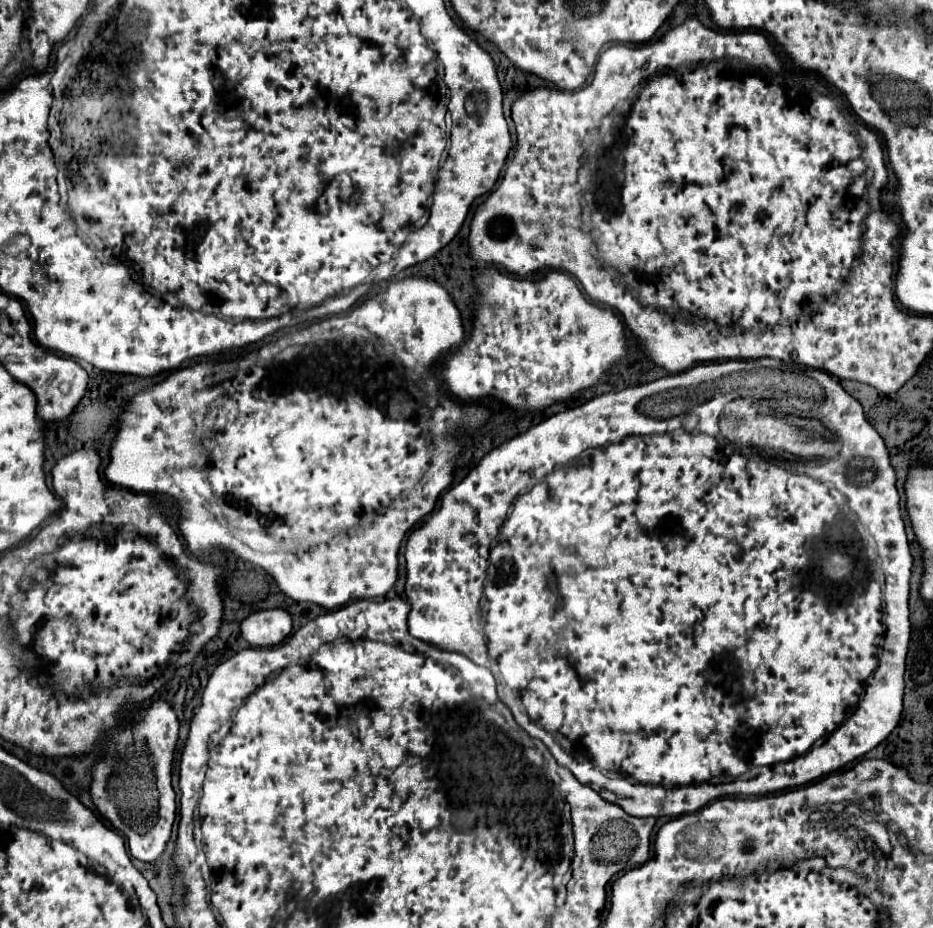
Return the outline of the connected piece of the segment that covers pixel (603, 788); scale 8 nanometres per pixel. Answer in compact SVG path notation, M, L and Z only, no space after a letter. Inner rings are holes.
M761 358L761 360L749 360L749 362L747 362L747 364L745 364L745 362L743 362L743 364L739 364L739 370L741 370L741 372L739 372L739 374L735 374L735 372L737 372L737 370L735 370L735 368L737 368L737 366L735 366L735 360L729 360L729 362L710 362L710 363L702 363L702 364L697 364L697 365L695 365L695 366L693 366L693 368L689 368L689 370L685 370L685 372L681 372L681 374L671 374L671 376L665 376L665 378L659 378L659 380L655 380L655 382L649 382L649 384L643 384L643 386L635 386L635 388L626 388L626 389L624 389L624 390L621 390L621 391L617 391L617 392L610 392L610 393L607 393L607 394L603 394L603 395L601 395L601 396L597 396L597 398L593 398L593 400L589 400L589 402L585 402L585 404L581 404L581 406L575 406L575 408L569 408L569 410L565 410L565 411L563 411L563 412L557 412L557 414L553 414L553 416L551 416L551 418L547 418L547 420L543 420L543 422L539 422L539 424L537 424L537 426L531 426L531 428L529 428L529 430L527 430L527 432L523 432L523 434L519 434L519 436L515 436L515 438L511 438L511 440L507 440L507 442L503 442L503 444L501 444L501 446L497 446L497 448L493 448L493 450L491 450L491 452L489 452L489 454L485 454L485 456L483 456L483 458L481 458L481 462L479 462L479 464L477 464L477 466L475 466L475 468L473 468L473 470L471 470L471 472L469 472L469 474L467 474L467 476L465 476L465 478L463 478L463 480L461 480L461 482L459 482L459 484L455 484L455 486L451 486L451 488L449 488L449 490L447 490L447 492L445 492L445 496L443 496L443 498L441 498L441 506L439 506L439 510L437 510L437 512L433 512L433 514L431 514L431 516L429 516L429 518L427 518L427 520L425 520L425 522L423 522L423 524L419 524L419 526L417 526L417 528L415 528L415 530L413 530L413 532L411 532L411 536L409 536L409 540L407 540L407 546L405 546L405 560L407 560L407 582L405 582L405 592L407 592L407 600L409 600L409 604L411 604L411 612L409 612L409 632L411 632L411 634L413 634L413 636L415 636L415 638L419 638L419 640L425 640L425 642L429 642L429 644L435 644L435 646L437 646L437 648L441 648L441 650L451 650L451 652L461 652L461 654L465 654L465 656L467 656L467 658L469 658L469 660L473 660L473 662L475 662L475 664L479 664L479 666L484 666L484 667L486 667L486 668L488 668L488 669L489 669L489 670L490 670L490 671L491 671L491 672L492 672L492 674L493 674L493 676L494 676L494 678L495 678L495 680L496 680L496 685L497 685L497 694L499 694L499 698L501 698L501 700L503 700L503 702L505 702L505 704L507 704L507 706L509 706L509 710L511 710L511 712L513 712L513 716L515 716L515 720L517 720L517 724L519 724L519 726L521 726L521 728L523 728L523 730L525 730L525 732L527 732L527 734L531 734L531 736L533 736L533 738L539 738L539 740L541 740L541 742L543 742L543 744L545 744L545 746L547 746L547 748L549 748L549 752L551 752L551 754L553 754L553 756L555 756L555 760L557 760L557 762L559 762L559 764L561 764L561 766L565 766L565 768L569 768L569 770L571 770L571 772L573 772L573 774L575 774L575 778L577 778L577 780L579 780L579 782L581 782L581 784L589 784L589 786L593 786L593 788L595 788L595 790L597 790L597 792L599 792L599 794L601 794L601 798L605 798L605 800L607 800L607 802L613 802L613 804L617 804L617 806L621 806L621 808L623 808L623 810L625 810L625 812L627 812L627 814L631 814L631 816L653 816L653 818L659 818L659 816L681 816L681 814L693 814L693 812L697 812L697 810L701 810L701 808L703 808L703 806L705 806L705 804L709 804L709 802L711 802L711 800L715 800L715 798L721 798L721 796L763 796L763 794L769 794L769 792L777 792L777 790L785 790L785 788L795 788L795 786L801 786L801 784L807 784L807 782L815 782L815 780L819 780L819 778L821 778L821 776L827 776L827 774L831 774L831 772L835 772L835 770L841 770L841 768L843 768L843 766L845 766L845 764L849 764L849 762L853 762L853 760L857 760L857 758L861 758L861 756L863 756L863 754L867 754L867 752L869 752L869 750L873 750L873 748L875 748L875 746L877 746L877 744L879 744L879 742L883 742L883 740L885 740L885 738L887 738L887 736L889 736L889 734L891 734L891 730L893 730L893 728L895 728L895 726L897 726L897 722L899 722L899 716L901 716L901 710L903 710L903 688L905 688L905 682L903 682L903 674L905 674L905 656L907 656L907 646L909 646L909 632L911 632L911 624L909 624L909 608L907 608L907 598L909 598L909 580L911 580L911 566L913 566L913 560L911 560L911 552L909 552L909 544L907 544L907 534L905 534L905 524L903 524L903 518L901 518L901 510L899 510L899 492L897 492L897 488L895 488L895 472L893 472L893 468L891 468L891 464L889 464L889 454L887 454L887 450L885 450L885 444L883 444L883 438L881 438L881 436L879 436L879 434L877 434L877 432L875 432L875 428L873 428L873 426L871 426L871 424L869 424L869 422L867 422L867 420L865 420L865 414L863 414L863 408L861 408L861 404L859 404L859 402L857 402L857 400L855 400L855 398L853 398L853 396L849 396L849 394L847 394L847 392L845 392L845 390L843 390L843 388L841 388L841 386L839 386L839 384L837 384L837 382L835 382L835 380L833 380L833 378L831 378L831 376L829 376L829 374L827 374L827 372L823 372L823 370L815 370L815 368L813 368L813 370L811 370L811 368L799 368L799 366L787 366L787 364L783 364L783 362L779 362L779 360L771 360L771 358ZM695 384L697 384L697 388L699 388L699 384L715 384L715 396L713 396L713 398L715 398L715 400L703 400L703 398L699 398L699 394L701 394L701 390L697 390L697 388L695 388ZM759 386L763 386L763 390L769 390L769 388L771 388L771 398L777 398L777 400L781 400L781 406L789 406L789 408L793 408L793 410L795 410L795 412L797 412L797 414L799 414L799 416L815 416L815 418L825 418L825 420L829 420L829 422L831 422L831 424L833 424L833 428L835 428L835 430L837 430L837 434L839 434L839 436L841 436L841 440L843 440L843 446L831 446L831 442L829 442L829 440L827 440L827 442L821 442L821 440L815 440L815 438L813 438L813 436L807 436L807 434L805 434L805 430L799 430L799 428L793 428L793 426L791 426L791 424L787 424L787 422L783 422L783 420L781 420L781 418L775 418L775 416L765 416L765 414L763 414L763 390L759 390ZM667 400L669 400L669 406L671 406L671 408L669 408L669 410L675 410L675 414L673 414L673 417L672 417L672 418L661 418L661 416L651 416L651 414L665 414L665 412L661 412L661 410L663 410L663 408L665 408L665 406L667 406ZM685 408L687 408L687 410L689 410L689 416L685 416L685 418L684 418L684 416L683 416L683 412L681 412L681 416L682 416L682 418L681 418L681 416L679 416L679 410L685 410ZM691 410L693 410L693 412L697 412L697 410L699 410L699 412L703 412L703 414L709 414L709 418L707 418L707 422L705 422L705 418L703 418L703 422L699 422L699 416L697 416L697 414L691 414ZM691 416L693 416L693 418L695 418L695 428L691 428L691 430L697 430L697 428L699 428L699 426L701 426L701 428L705 428L705 432L687 432L687 430L689 430L689 428L687 428L687 420L689 420L689 418L691 418ZM711 432L713 432L713 434L721 434L721 436L723 436L723 438L725 438L725 440L727 440L727 442L731 442L731 444L735 444L735 446L769 446L769 448L779 448L779 450L787 450L787 452L791 452L791 454L797 454L797 456L803 456L803 458L809 458L809 456L823 456L823 459L822 459L822 460L823 460L823 461L822 461L822 462L820 462L820 463L815 463L815 462L807 462L807 463L803 463L803 473L795 473L795 472L791 472L791 471L789 471L789 470L785 470L785 468L781 468L781 466L775 466L775 464L769 464L769 466L767 466L767 462L763 462L763 460L747 460L747 458L743 458L743 456L741 456L741 452L739 452L739 450L737 450L737 448L733 448L733 446L727 446L727 444L725 444L725 440L719 440L719 436L713 436L713 434L711 434ZM541 482L547 482L547 528L541 528L541 530L537 530L537 532L535 532L535 534L533 534L533 532L531 532L531 534L527 534L527 536L519 536L519 556L515 556L515 536L513 536L513 534L515 534L515 516L513 516L513 512L511 512L511 514L509 514L509 516L507 516L507 510L509 510L509 506L511 506L511 504L513 504L513 502L515 502L515 498L517 498L517 496L521 496L521 494L523 494L523 492L525 492L525 488L527 488L527 490L529 490L529 488L531 488L531 486L535 486L535 484L541 484ZM839 504L841 504L841 522L851 522L851 524L861 524L861 526L865 526L865 530L867 530L867 532L869 532L869 534L871 534L871 538L875 538L875 540L873 540L873 542L861 542L861 538L853 538L853 534L845 534L845 530L837 530L837 526L825 526L825 524L829 524L829 522L833 522L833 518L835 518L835 516L837 516L837 514L839 514L839 508L837 508L837 506L839 506ZM875 542L877 542L877 558L869 558L869 554L865 554L865 546L875 546ZM733 660L735 660L735 662L737 662L737 668L739 668L739 672L737 672L737 676L735 676L735 672L733 672ZM717 670L719 670L719 674L723 674L723 678L721 678L721 682L717 682L717 678L715 678L715 676L713 676L713 678L709 678L709 672L717 672Z

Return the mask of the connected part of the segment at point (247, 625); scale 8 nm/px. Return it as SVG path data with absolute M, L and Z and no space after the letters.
M283 608L259 610L241 622L241 636L251 646L277 646L291 632L291 616Z

